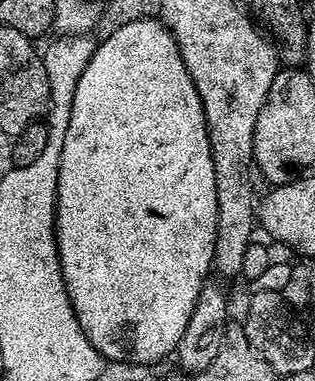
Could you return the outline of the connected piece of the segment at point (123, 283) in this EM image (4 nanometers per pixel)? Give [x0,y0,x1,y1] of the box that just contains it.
[54,17,218,363]

